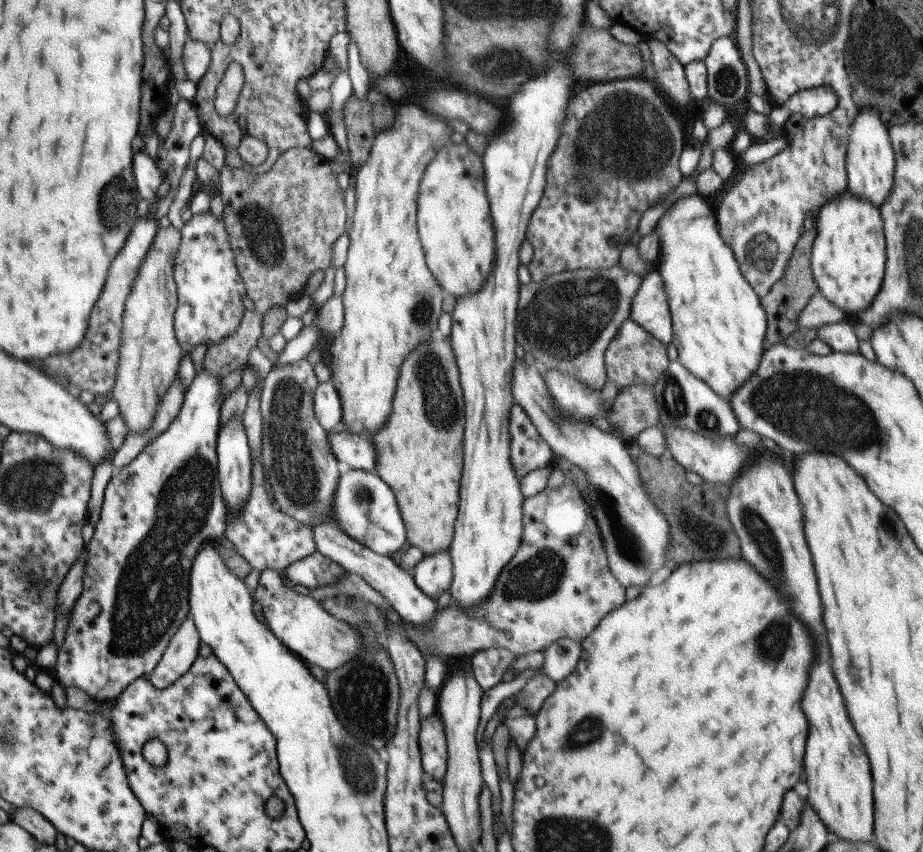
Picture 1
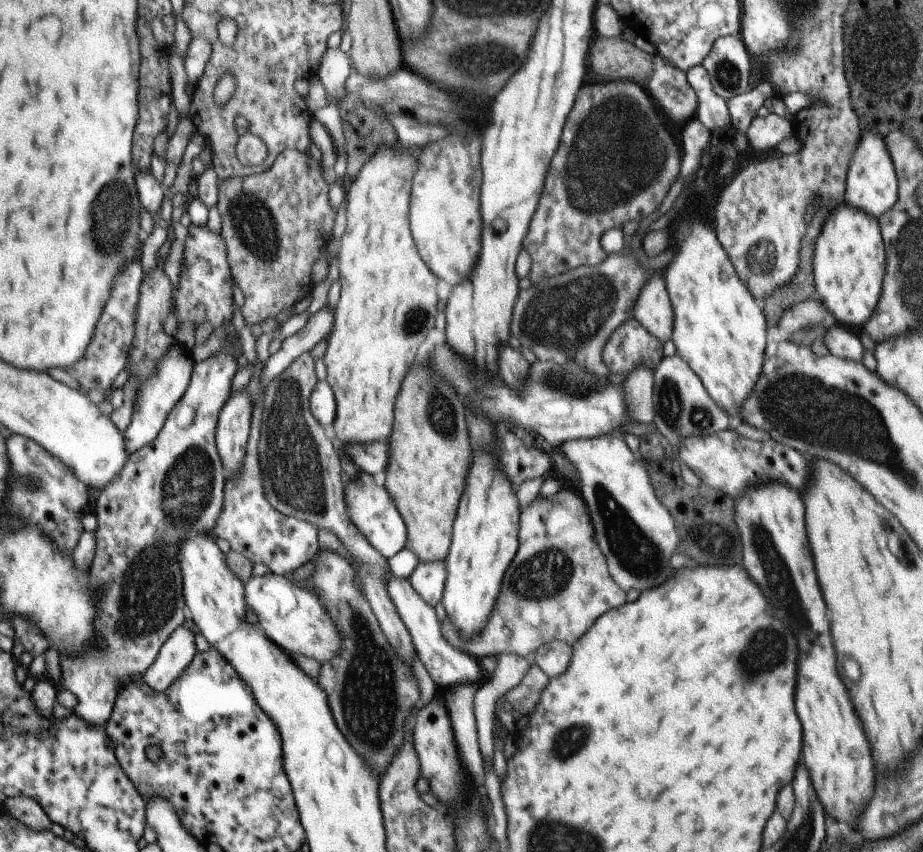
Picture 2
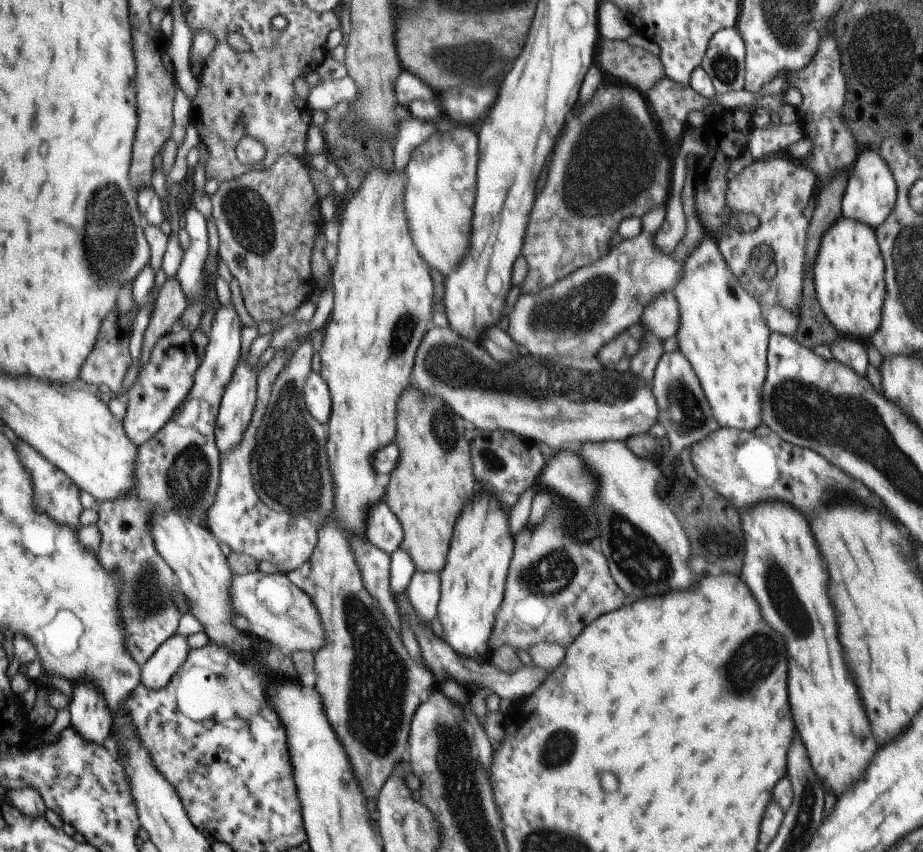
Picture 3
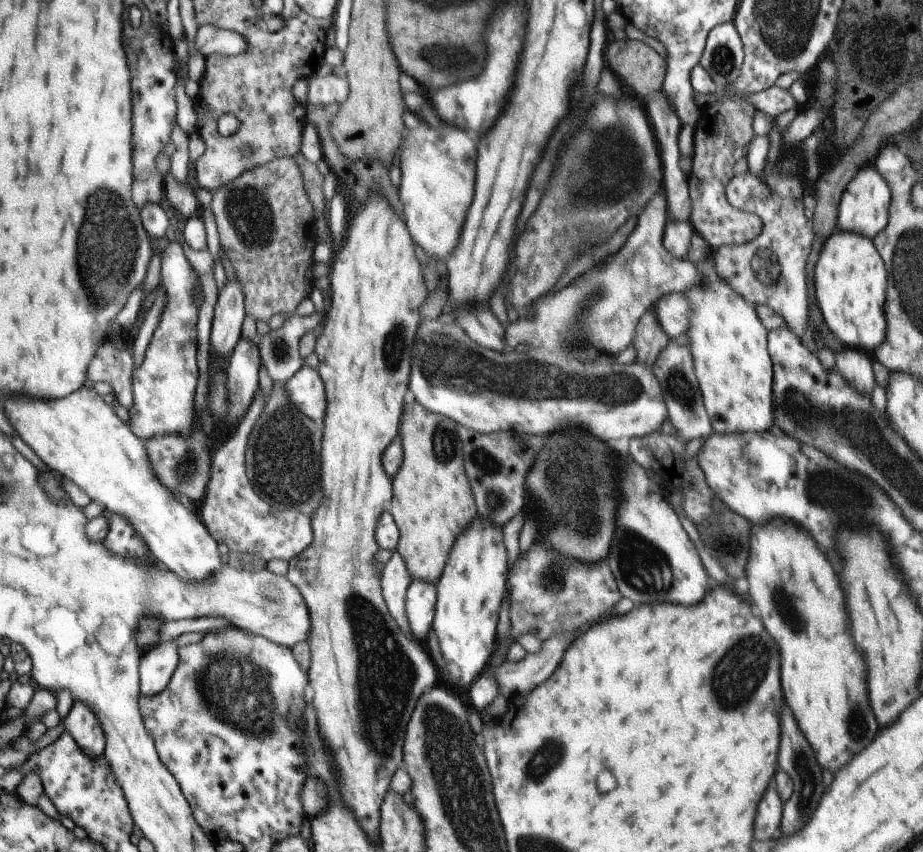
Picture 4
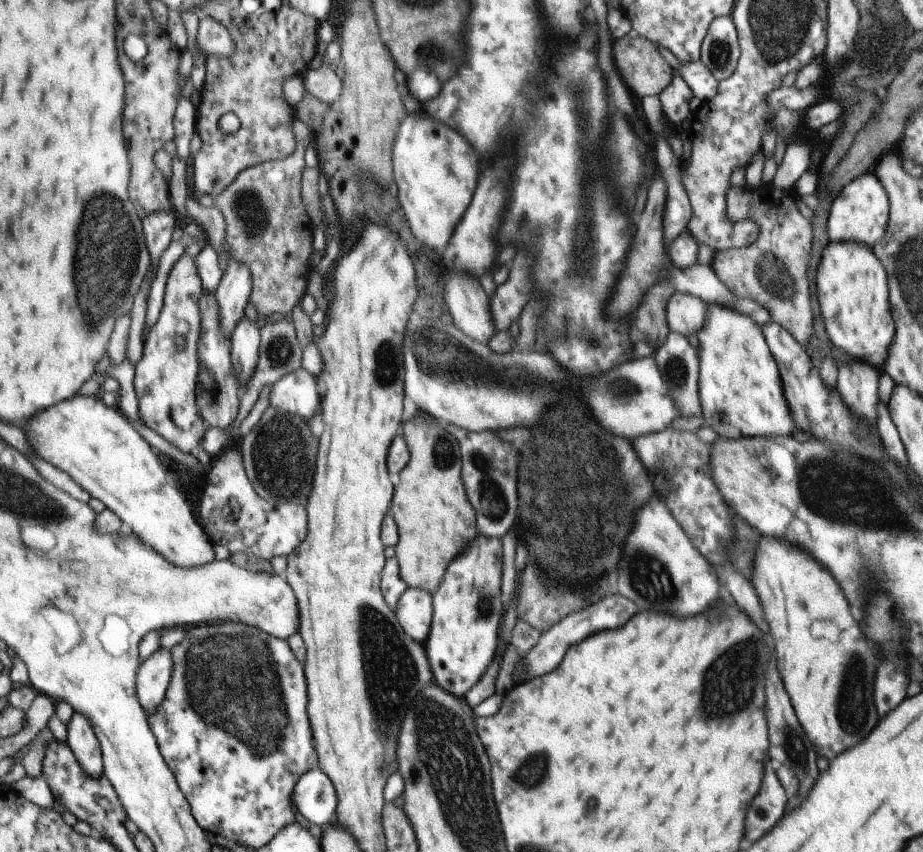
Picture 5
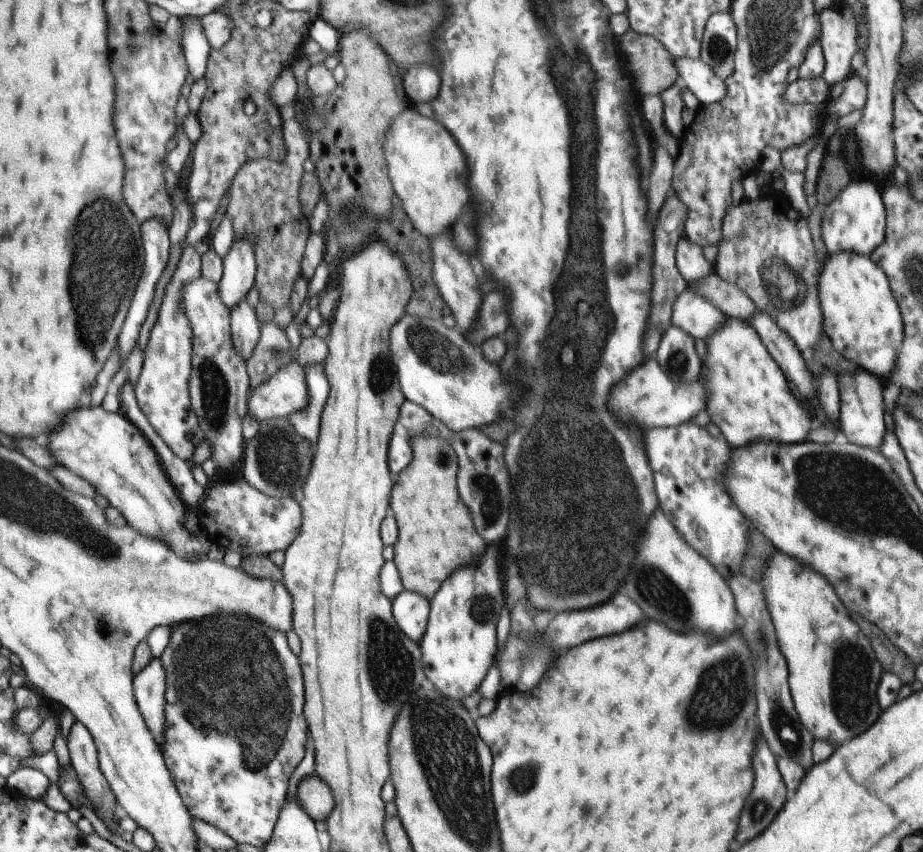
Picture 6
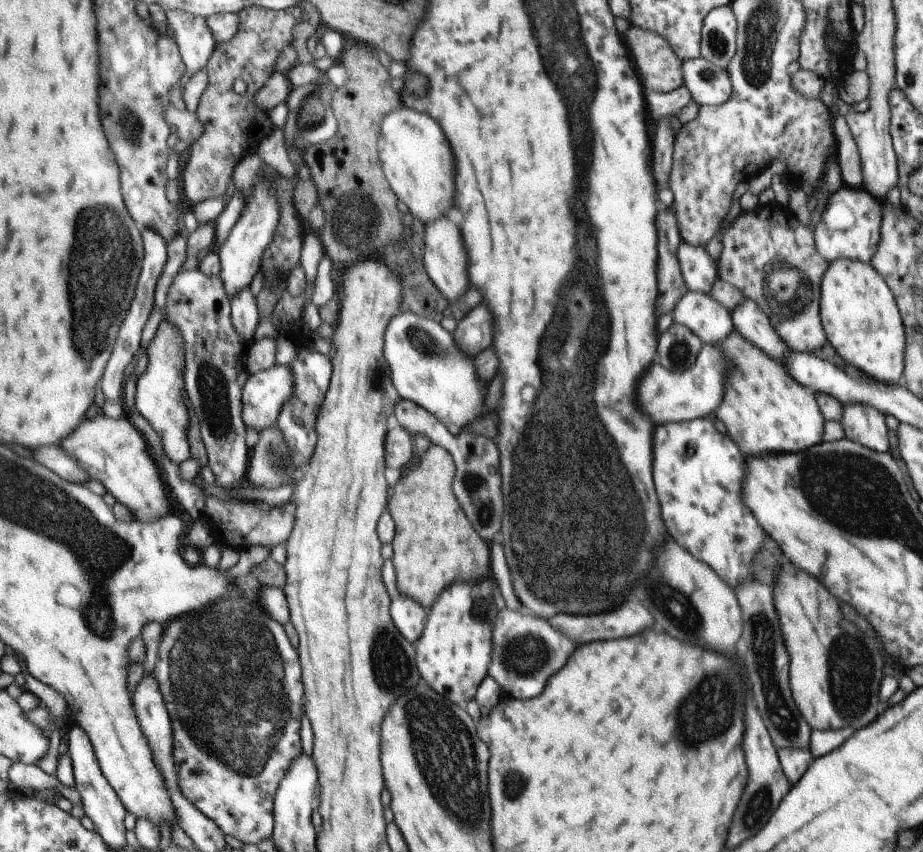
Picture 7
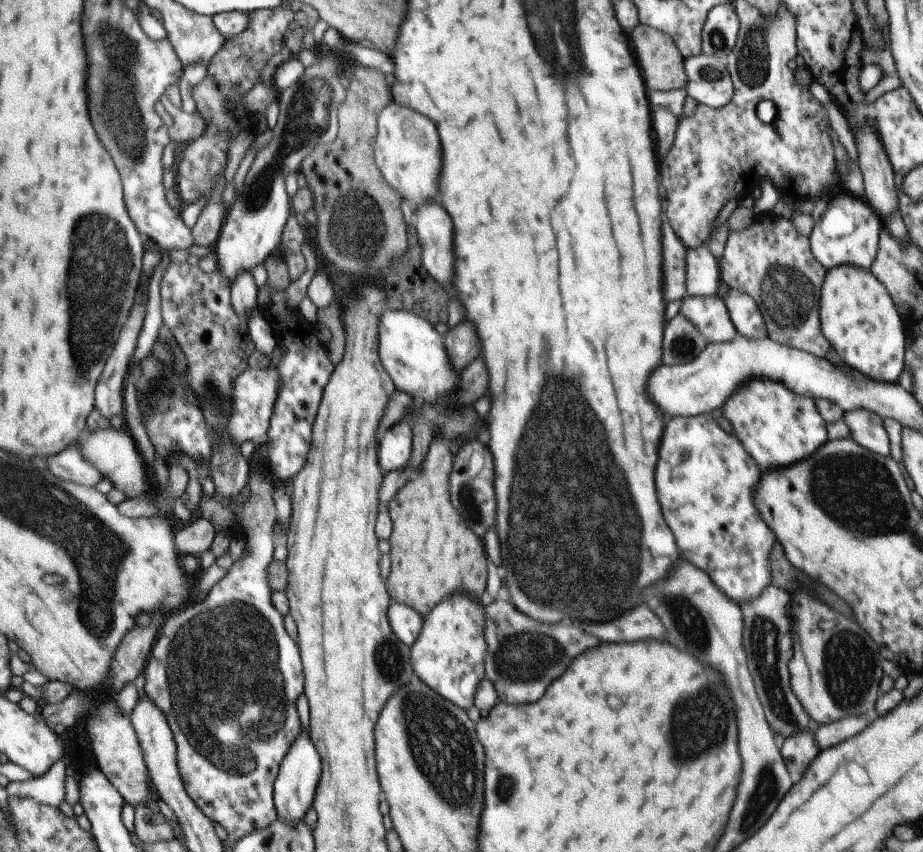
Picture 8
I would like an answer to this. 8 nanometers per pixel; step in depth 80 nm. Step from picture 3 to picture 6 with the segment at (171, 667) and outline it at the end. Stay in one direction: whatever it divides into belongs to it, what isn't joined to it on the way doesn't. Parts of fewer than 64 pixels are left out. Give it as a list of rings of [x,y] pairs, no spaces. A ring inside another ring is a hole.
[[[159,657],[153,658],[141,672],[135,674],[132,692],[137,712],[159,748],[165,732],[164,691],[165,674]]]

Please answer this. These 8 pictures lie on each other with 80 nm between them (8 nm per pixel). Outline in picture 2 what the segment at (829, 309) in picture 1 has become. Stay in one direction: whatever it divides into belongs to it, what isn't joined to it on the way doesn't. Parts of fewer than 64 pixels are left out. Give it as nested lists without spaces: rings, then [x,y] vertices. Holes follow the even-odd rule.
[[[813,296],[811,299],[805,299],[785,309],[776,326],[791,334],[807,324],[815,324],[815,326],[821,324],[828,328],[837,322],[823,306],[823,303]]]

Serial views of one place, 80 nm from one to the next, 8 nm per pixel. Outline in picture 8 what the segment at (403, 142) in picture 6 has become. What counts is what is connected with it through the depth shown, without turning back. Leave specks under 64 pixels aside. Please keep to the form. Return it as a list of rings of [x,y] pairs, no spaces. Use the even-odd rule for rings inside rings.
[[[391,102],[379,111],[376,131],[374,163],[377,165],[383,180],[392,189],[395,189],[403,200],[413,202],[416,207],[428,205],[437,196],[437,176],[441,170],[441,146],[439,146],[435,126],[429,122],[429,118],[413,112],[410,108]]]

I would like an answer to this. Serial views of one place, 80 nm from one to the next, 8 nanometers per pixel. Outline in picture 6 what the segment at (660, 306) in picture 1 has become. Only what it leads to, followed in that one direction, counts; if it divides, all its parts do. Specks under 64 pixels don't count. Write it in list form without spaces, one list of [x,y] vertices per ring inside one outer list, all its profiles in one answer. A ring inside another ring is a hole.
[[[687,288],[671,306],[670,325],[681,328],[694,340],[705,340],[719,328],[725,317],[709,300]]]

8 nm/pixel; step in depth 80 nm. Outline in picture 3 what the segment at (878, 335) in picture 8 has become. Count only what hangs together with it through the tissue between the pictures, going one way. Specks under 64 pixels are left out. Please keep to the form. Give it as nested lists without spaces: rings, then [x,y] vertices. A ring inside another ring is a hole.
[[[840,217],[823,234],[812,263],[815,298],[821,311],[841,337],[869,342],[879,330],[884,292],[884,264],[874,228]]]

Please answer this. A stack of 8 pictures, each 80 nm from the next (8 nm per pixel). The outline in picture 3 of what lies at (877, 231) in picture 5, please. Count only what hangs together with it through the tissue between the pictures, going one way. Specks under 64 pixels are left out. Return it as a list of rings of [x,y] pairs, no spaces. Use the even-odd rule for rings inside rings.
[[[867,148],[856,156],[849,170],[847,185],[841,198],[840,216],[847,220],[857,220],[861,224],[867,224],[869,228],[876,229],[877,224],[881,224],[881,220],[885,220],[891,213],[895,203],[895,194],[895,182],[887,164],[881,160],[877,150]]]

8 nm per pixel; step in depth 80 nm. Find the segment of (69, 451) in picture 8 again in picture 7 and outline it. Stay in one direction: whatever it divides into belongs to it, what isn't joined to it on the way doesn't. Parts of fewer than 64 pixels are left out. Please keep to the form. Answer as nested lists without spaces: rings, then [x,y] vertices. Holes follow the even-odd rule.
[[[57,444],[52,446],[41,446],[33,452],[33,458],[41,466],[45,466],[48,470],[51,470],[53,474],[57,474],[61,480],[69,483],[83,484],[91,480],[91,476],[87,476],[85,470],[81,470],[73,456],[69,458],[65,450],[58,448]]]

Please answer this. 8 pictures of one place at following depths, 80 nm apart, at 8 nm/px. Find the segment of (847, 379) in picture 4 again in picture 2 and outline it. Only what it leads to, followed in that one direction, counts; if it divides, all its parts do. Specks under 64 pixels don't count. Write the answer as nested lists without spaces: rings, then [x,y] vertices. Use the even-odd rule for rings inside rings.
[[[841,324],[830,326],[823,333],[822,341],[832,355],[855,362],[861,361],[863,347],[859,343],[857,333],[851,328]]]

